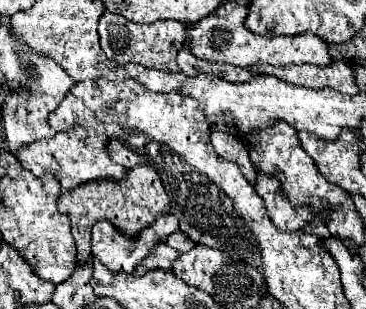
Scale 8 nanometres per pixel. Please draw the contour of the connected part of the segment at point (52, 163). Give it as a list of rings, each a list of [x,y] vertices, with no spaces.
[[[70,130],[70,132],[58,132],[50,140],[34,142],[34,146],[26,146],[26,150],[22,150],[22,154],[16,154],[16,158],[34,176],[52,174],[58,178],[62,188],[72,190],[72,188],[86,184],[86,182],[92,182],[92,180],[116,180],[116,182],[120,182],[126,178],[128,170],[124,166],[112,162],[112,158],[106,152],[106,146],[108,146],[106,136],[102,136],[102,138],[84,136],[84,130],[78,134],[72,134],[72,130]]]

